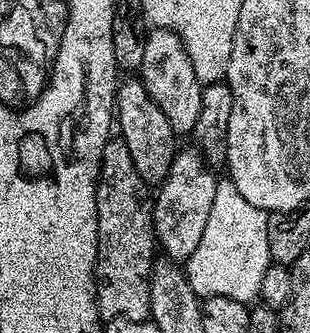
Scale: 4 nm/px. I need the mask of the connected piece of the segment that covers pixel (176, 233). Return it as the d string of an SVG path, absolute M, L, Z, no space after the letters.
M179 150L172 161L168 177L157 188L154 201L154 238L164 250L165 258L185 261L196 253L200 237L204 237L204 225L208 225L208 213L212 213L212 201L216 201L216 185L219 176L207 163L201 151Z

